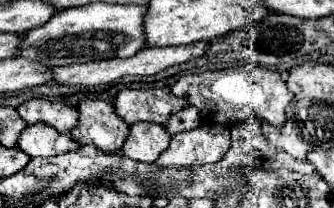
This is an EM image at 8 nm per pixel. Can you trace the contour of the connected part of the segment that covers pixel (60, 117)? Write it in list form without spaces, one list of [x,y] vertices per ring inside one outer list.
[[[44,98],[28,100],[28,102],[20,104],[16,110],[28,124],[46,122],[62,134],[70,134],[70,130],[78,122],[78,110],[76,108],[70,108],[62,102],[50,102]]]

